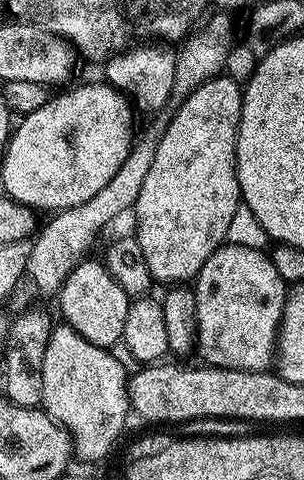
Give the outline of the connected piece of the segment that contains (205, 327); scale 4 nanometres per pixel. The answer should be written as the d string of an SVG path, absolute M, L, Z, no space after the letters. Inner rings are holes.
M224 244L219 246L203 263L199 275L192 286L197 308L196 348L201 349L201 357L206 366L215 369L251 369L265 371L270 368L275 357L275 334L281 320L281 309L285 306L287 282L275 271L268 252L256 245L239 247Z

